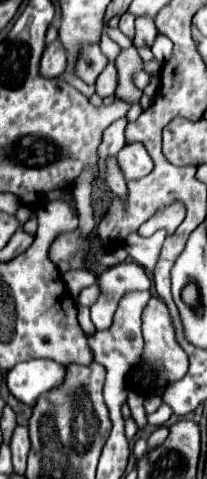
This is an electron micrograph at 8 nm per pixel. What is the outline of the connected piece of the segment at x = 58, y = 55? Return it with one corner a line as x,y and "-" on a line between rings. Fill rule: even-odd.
55,40
53,44
49,44
41,56
39,62
39,74
43,78
59,78
67,68
67,56
65,56
65,48
59,40

